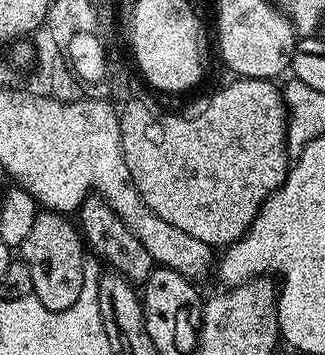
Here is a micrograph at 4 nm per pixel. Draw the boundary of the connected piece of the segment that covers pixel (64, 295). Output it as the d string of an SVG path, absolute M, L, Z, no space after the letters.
M54 211L36 212L33 227L21 247L21 259L29 267L29 275L33 275L33 295L49 311L65 311L81 295L85 242L76 222L71 220L70 216Z

